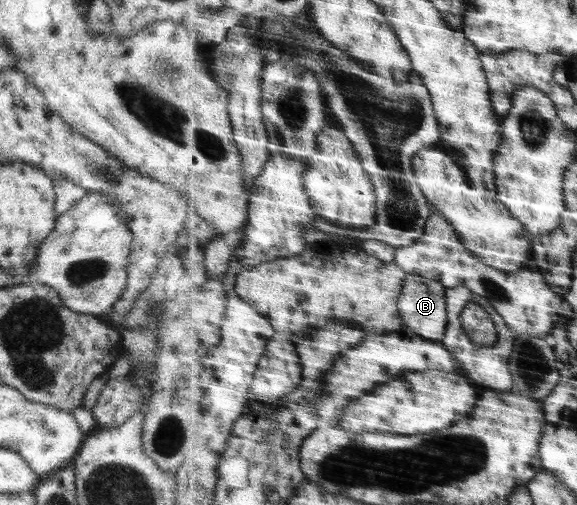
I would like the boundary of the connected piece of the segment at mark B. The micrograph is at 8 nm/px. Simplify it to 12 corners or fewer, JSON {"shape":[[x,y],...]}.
{"shape":[[408,274],[400,308],[405,331],[443,341],[448,288]]}

